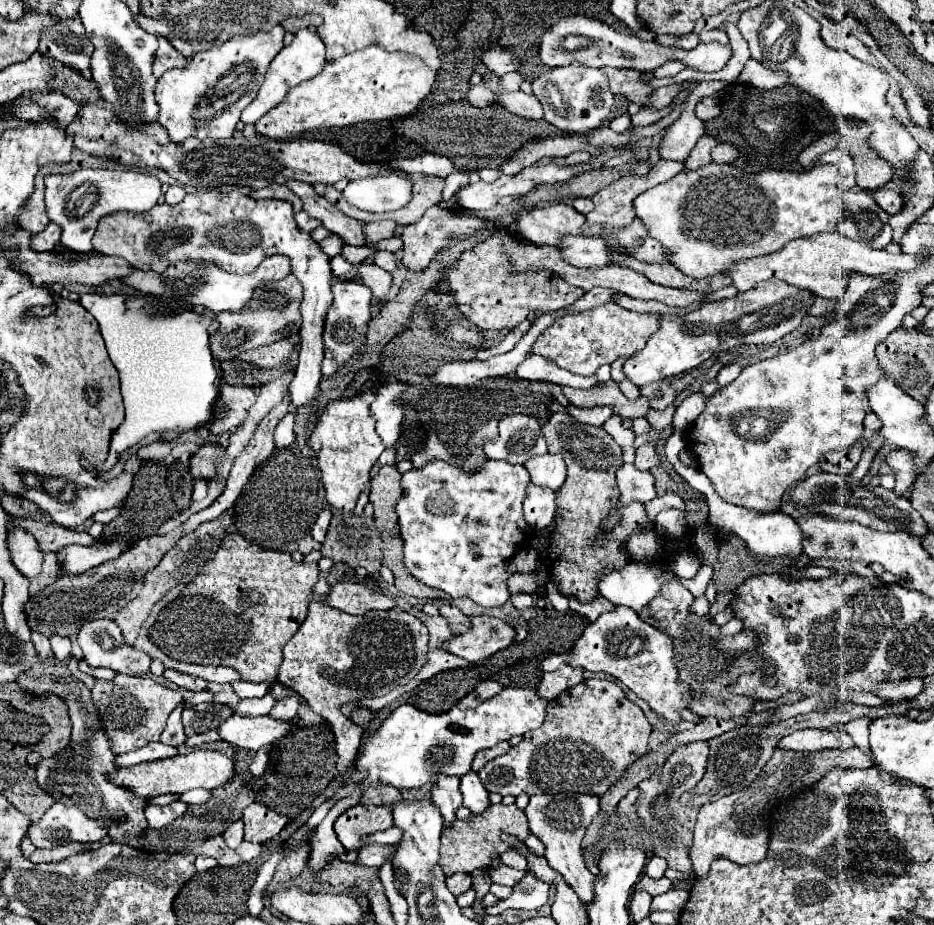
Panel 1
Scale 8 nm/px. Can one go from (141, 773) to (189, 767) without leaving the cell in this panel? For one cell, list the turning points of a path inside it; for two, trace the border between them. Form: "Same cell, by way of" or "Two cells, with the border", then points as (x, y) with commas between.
Same cell, by way of (166, 771)

